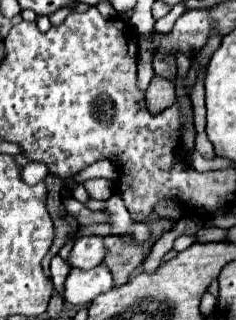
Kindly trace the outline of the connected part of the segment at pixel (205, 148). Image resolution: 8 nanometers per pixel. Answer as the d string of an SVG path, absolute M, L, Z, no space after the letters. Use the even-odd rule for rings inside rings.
M197 133L197 137L195 137L195 149L197 149L205 159L213 159L213 157L215 157L213 145L209 143L209 139L207 139L205 133Z

